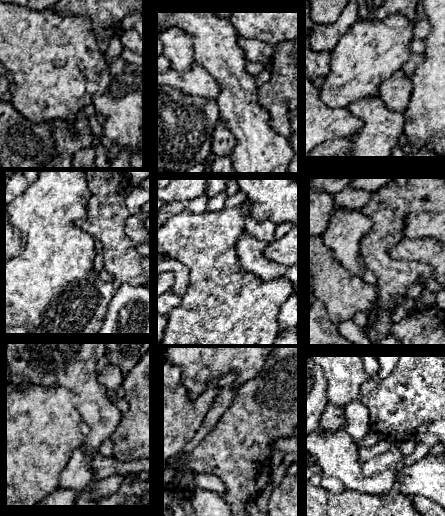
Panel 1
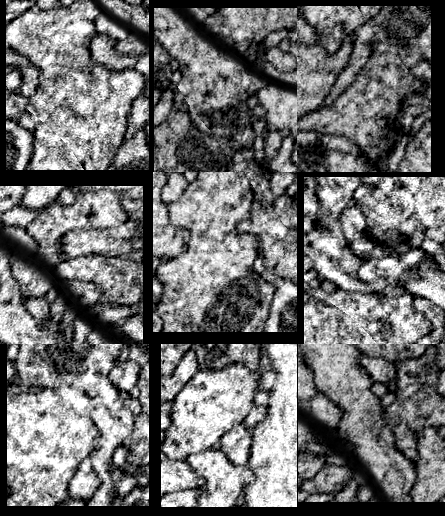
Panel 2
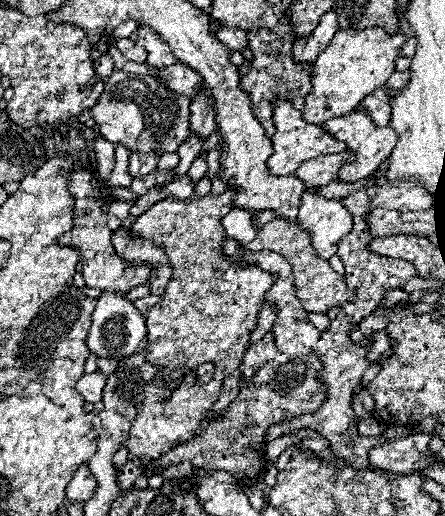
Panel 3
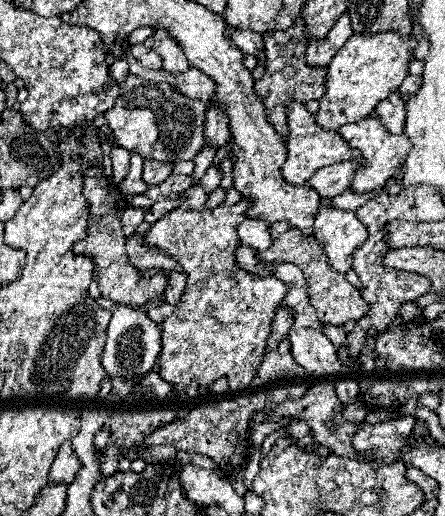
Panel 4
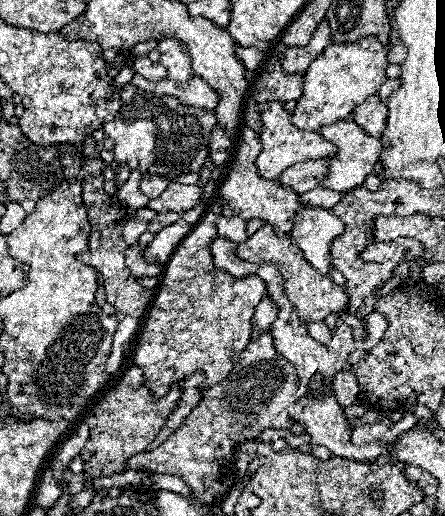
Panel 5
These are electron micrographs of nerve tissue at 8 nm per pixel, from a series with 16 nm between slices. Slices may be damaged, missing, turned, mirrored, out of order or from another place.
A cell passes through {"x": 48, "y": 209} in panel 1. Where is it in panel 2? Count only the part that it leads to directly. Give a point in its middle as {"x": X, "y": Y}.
{"x": 214, "y": 307}

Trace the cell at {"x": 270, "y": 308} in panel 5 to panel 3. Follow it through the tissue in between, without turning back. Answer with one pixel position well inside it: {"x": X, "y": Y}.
{"x": 268, "y": 315}

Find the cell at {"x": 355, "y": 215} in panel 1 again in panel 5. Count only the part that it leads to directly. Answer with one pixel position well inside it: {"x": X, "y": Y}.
{"x": 314, "y": 227}

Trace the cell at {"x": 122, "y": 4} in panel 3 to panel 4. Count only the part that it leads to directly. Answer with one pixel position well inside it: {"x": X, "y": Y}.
{"x": 118, "y": 0}

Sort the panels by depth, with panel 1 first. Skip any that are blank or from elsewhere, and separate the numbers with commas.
1, 5, 2, 4, 3

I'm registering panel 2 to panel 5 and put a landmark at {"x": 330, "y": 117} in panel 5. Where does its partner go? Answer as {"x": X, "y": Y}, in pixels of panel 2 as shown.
{"x": 197, "y": 447}

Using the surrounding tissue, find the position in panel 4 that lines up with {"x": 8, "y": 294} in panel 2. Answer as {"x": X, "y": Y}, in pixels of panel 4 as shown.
{"x": 306, "y": 321}

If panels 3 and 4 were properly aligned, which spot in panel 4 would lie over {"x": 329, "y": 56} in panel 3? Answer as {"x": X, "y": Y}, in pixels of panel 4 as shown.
{"x": 343, "y": 58}

